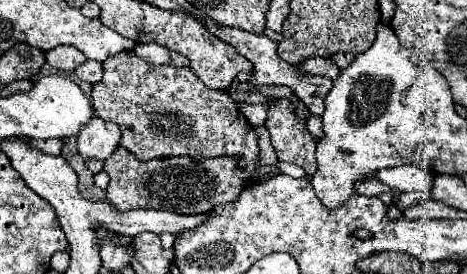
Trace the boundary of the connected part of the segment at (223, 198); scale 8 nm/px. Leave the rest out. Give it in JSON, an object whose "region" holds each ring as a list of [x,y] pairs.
{"region":[[[117,147],[117,151],[105,161],[103,171],[107,171],[111,179],[105,191],[107,201],[119,211],[165,209],[181,211],[181,215],[209,213],[213,207],[237,199],[237,195],[247,185],[247,175],[237,167],[237,161],[233,157],[203,161],[195,161],[189,157],[167,157],[139,161],[125,147]]]}

